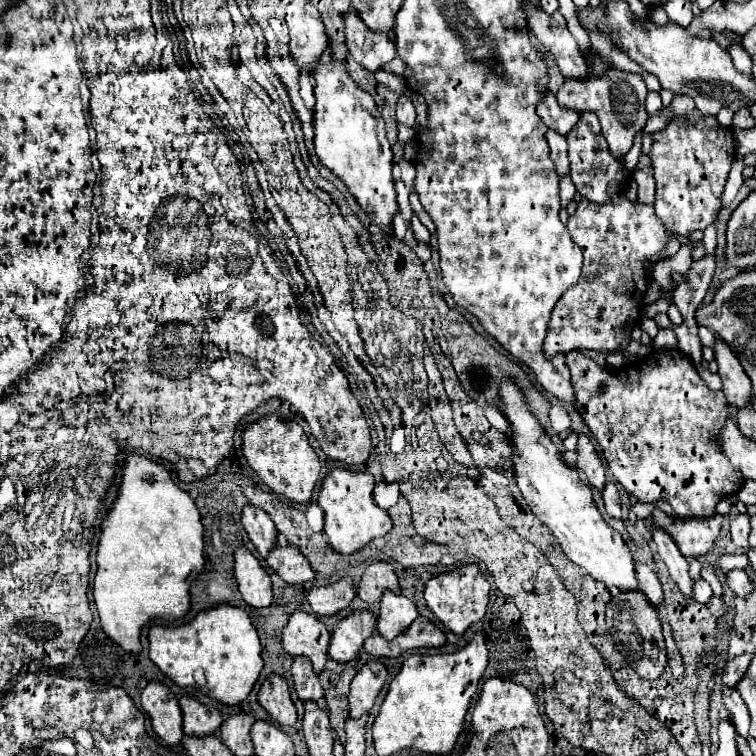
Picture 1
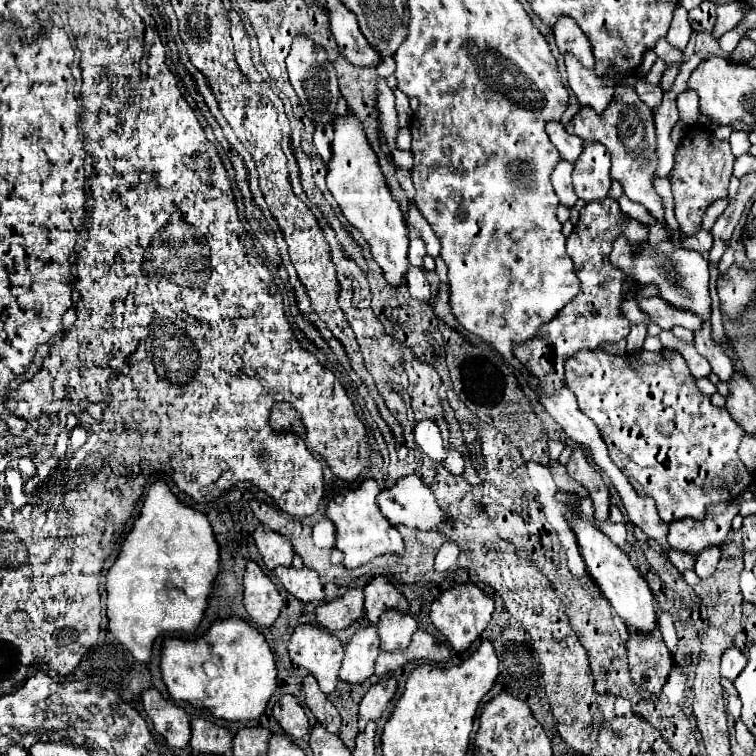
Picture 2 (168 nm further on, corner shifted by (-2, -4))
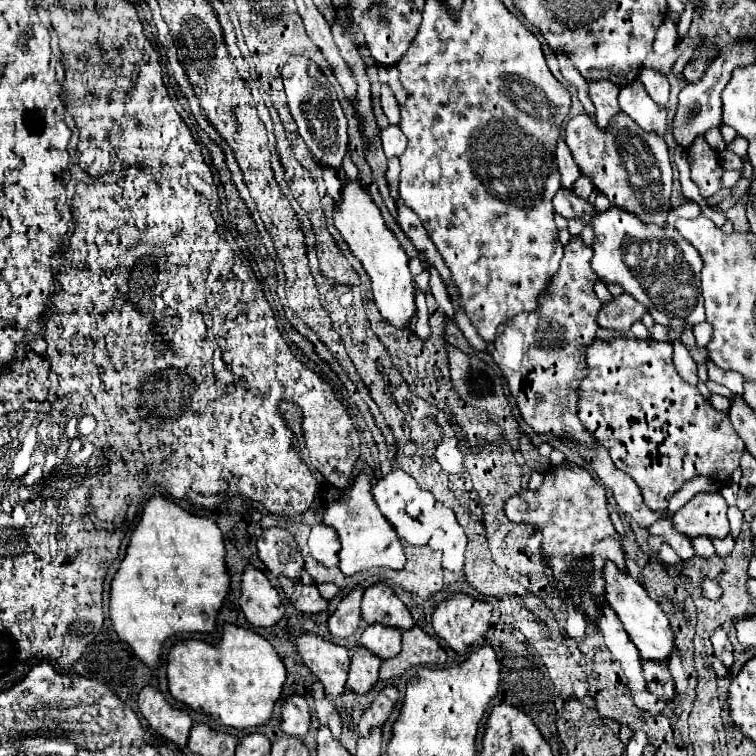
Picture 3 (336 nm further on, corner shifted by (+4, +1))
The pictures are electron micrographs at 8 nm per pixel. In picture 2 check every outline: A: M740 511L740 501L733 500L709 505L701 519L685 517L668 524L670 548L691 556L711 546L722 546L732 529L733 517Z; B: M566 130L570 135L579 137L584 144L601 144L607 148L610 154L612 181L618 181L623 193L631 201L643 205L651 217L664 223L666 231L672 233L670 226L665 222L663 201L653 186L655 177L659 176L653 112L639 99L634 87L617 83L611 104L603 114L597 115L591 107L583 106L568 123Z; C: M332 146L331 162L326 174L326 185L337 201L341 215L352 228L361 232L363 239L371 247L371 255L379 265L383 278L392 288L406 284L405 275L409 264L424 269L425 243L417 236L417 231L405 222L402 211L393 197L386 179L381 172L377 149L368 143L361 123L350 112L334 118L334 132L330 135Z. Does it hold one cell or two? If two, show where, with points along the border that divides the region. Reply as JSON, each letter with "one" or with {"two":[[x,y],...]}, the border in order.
{"A":"one","B":"one","C":{"two":[[408,226],[407,260],[410,263]]}}

